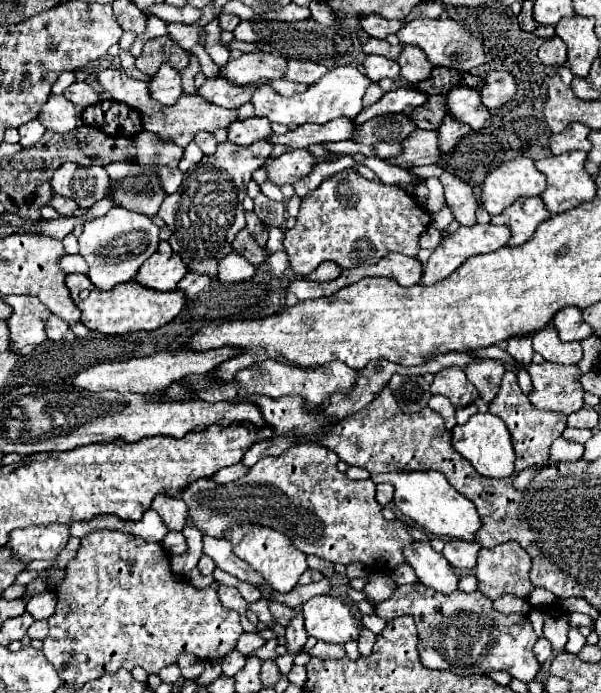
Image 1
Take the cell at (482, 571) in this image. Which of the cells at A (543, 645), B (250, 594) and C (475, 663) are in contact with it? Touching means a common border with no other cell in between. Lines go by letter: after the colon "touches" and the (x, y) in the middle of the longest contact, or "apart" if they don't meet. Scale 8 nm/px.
A: apart
B: apart
C: touches (484, 594)

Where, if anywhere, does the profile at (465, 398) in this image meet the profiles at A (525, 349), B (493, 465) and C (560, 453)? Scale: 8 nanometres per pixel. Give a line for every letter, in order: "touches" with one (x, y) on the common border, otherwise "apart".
A: apart
B: touches (472, 416)
C: apart

